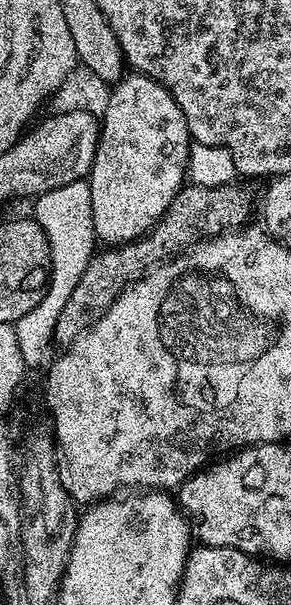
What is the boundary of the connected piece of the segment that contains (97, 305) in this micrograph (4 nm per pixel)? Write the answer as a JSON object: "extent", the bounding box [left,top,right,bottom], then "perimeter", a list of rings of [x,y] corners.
{"extent":[55,184,251,348],"perimeter":[[[239,184],[225,186],[184,185],[179,195],[169,204],[169,208],[161,215],[159,221],[147,231],[146,235],[133,242],[125,242],[118,248],[107,248],[96,253],[91,263],[85,268],[77,288],[73,288],[73,296],[61,308],[61,316],[57,316],[55,325],[56,343],[66,348],[79,337],[83,331],[98,320],[117,300],[124,286],[136,281],[148,270],[160,265],[164,260],[196,246],[198,242],[206,242],[208,238],[216,238],[228,228],[234,227],[243,218],[243,209],[251,202],[251,194],[242,190]]]}

